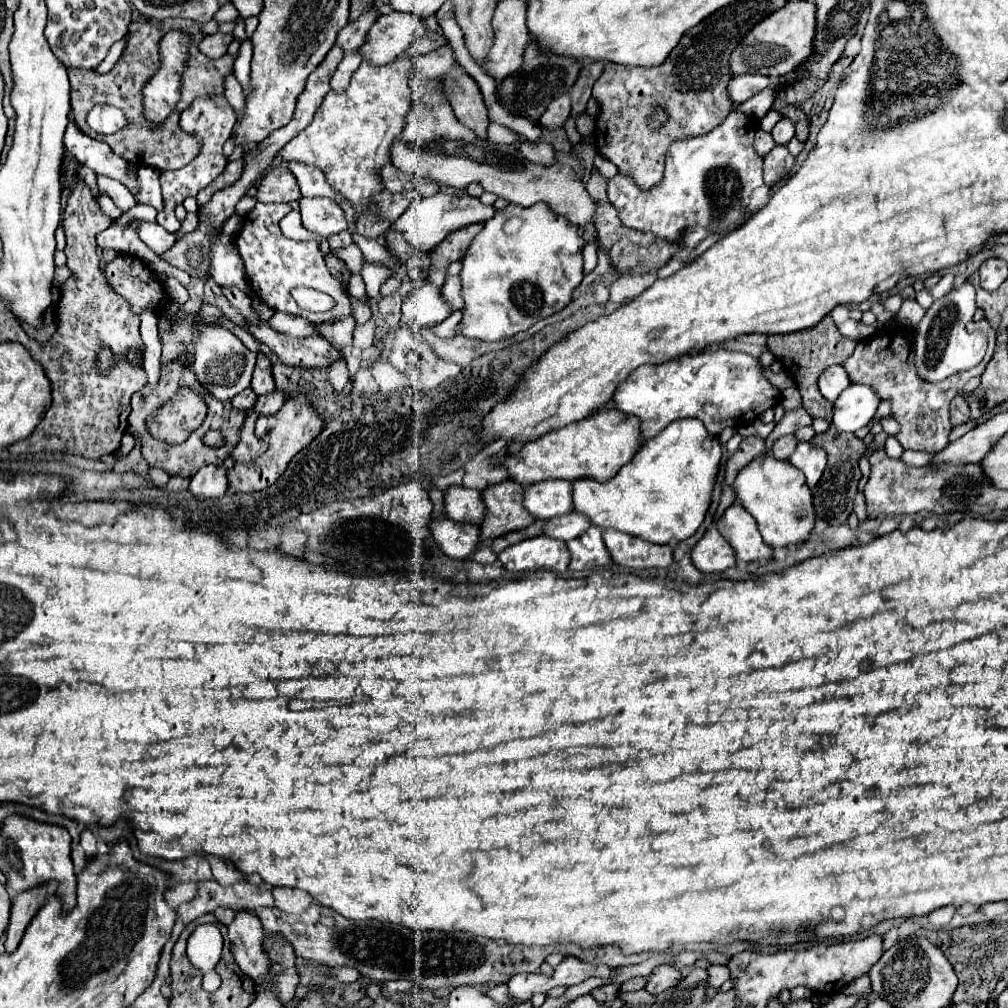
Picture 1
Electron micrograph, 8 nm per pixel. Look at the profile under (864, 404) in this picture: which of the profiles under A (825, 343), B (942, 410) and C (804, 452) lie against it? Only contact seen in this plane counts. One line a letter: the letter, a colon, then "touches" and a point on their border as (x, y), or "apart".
A: touches (831, 412)
B: touches (870, 387)
C: apart

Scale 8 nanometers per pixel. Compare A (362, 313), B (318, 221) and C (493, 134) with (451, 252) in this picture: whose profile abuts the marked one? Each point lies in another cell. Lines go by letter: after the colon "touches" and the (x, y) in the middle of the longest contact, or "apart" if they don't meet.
A: apart
B: apart
C: apart

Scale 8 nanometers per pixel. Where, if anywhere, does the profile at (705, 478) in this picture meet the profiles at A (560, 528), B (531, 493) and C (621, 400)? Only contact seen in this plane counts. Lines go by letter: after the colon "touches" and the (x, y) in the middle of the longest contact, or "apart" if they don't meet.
A: touches (583, 515)
B: touches (572, 495)
C: touches (684, 418)

